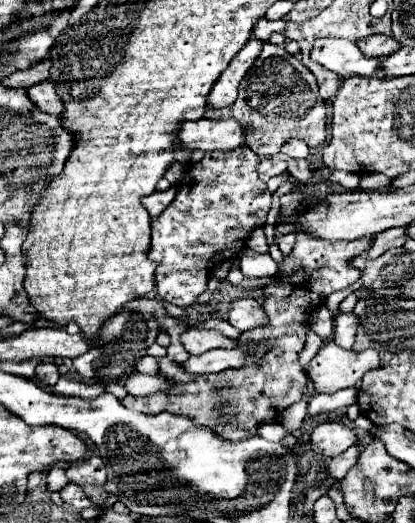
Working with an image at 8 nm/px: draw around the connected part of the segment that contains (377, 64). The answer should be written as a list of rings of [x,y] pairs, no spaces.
[[[324,39],[314,45],[310,59],[340,77],[374,77],[382,69],[382,59],[366,57],[358,49],[356,39]]]

